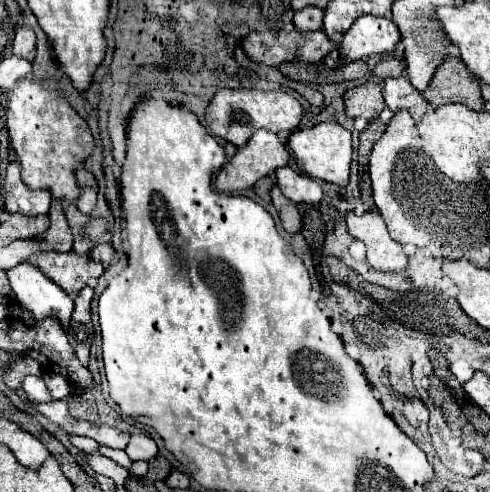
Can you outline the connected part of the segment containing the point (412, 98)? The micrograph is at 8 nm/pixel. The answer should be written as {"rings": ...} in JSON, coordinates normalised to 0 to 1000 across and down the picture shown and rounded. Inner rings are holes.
{"rings":[[[816,154],[816,159],[788,159],[780,191],[784,191],[788,215],[800,228],[833,224],[845,244],[857,244],[857,236],[873,220],[873,207],[865,203],[865,195],[824,154]]]}

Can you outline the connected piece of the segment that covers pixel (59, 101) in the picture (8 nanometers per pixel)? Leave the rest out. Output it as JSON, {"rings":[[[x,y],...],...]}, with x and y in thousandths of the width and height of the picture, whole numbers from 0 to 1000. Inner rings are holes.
{"rings":[[[45,159],[16,191],[12,256],[24,297],[45,333],[45,366],[57,382],[94,382],[110,402],[159,402],[159,374],[151,362],[155,333],[167,333],[192,301],[192,280],[180,252],[155,232],[118,183],[110,159],[73,167],[69,159]]]}

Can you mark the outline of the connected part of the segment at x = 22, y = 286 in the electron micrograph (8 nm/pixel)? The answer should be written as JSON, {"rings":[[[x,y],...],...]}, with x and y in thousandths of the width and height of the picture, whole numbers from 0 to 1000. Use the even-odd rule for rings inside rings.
{"rings":[[[57,533],[24,545],[16,553],[16,565],[37,614],[53,622],[73,650],[110,642],[122,650],[127,667],[139,671],[151,614],[118,577],[110,577],[98,561],[90,561]]]}

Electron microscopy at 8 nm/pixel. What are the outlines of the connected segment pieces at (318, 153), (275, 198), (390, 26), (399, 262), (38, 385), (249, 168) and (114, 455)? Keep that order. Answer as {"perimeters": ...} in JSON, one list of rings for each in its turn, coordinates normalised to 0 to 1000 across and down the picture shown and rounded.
{"perimeters":[[[[657,248],[629,264],[600,264],[588,297],[604,317],[612,350],[645,366],[665,366],[690,378],[706,378],[714,366],[714,329],[718,329],[718,272],[686,248]]],[[[559,378],[551,394],[555,394],[555,415],[559,415],[563,427],[567,427],[567,439],[571,439],[571,447],[576,447],[580,467],[584,467],[584,472],[612,472],[612,463],[616,463],[616,439],[612,439],[612,431],[608,431],[604,415],[592,411],[592,407],[576,394],[576,386],[571,386],[567,378]]],[[[747,28],[735,33],[702,69],[690,106],[702,126],[747,122],[763,110],[800,106],[812,81],[816,65],[796,37]]],[[[747,431],[739,439],[706,439],[710,472],[747,496],[751,533],[776,553],[820,553],[833,541],[820,496],[796,484],[784,443],[771,431]]],[[[57,764],[57,768],[45,768],[45,785],[49,801],[57,805],[57,813],[65,817],[78,817],[78,821],[98,821],[98,817],[114,817],[98,793],[98,785],[90,780],[86,768],[78,764]]],[[[527,264],[510,289],[494,301],[486,301],[486,309],[478,313],[478,321],[445,350],[441,358],[441,382],[445,390],[482,390],[482,386],[498,386],[498,382],[514,382],[531,362],[551,358],[559,346],[584,337],[592,325],[592,309],[588,301],[567,285],[567,276],[559,276],[547,264]]],[[[204,911],[208,915],[208,923],[216,923],[220,931],[229,931],[233,939],[241,939],[245,947],[253,947],[257,955],[265,957],[265,951],[269,951],[269,935],[257,927],[257,919],[253,915],[224,915],[224,911]]]]}

